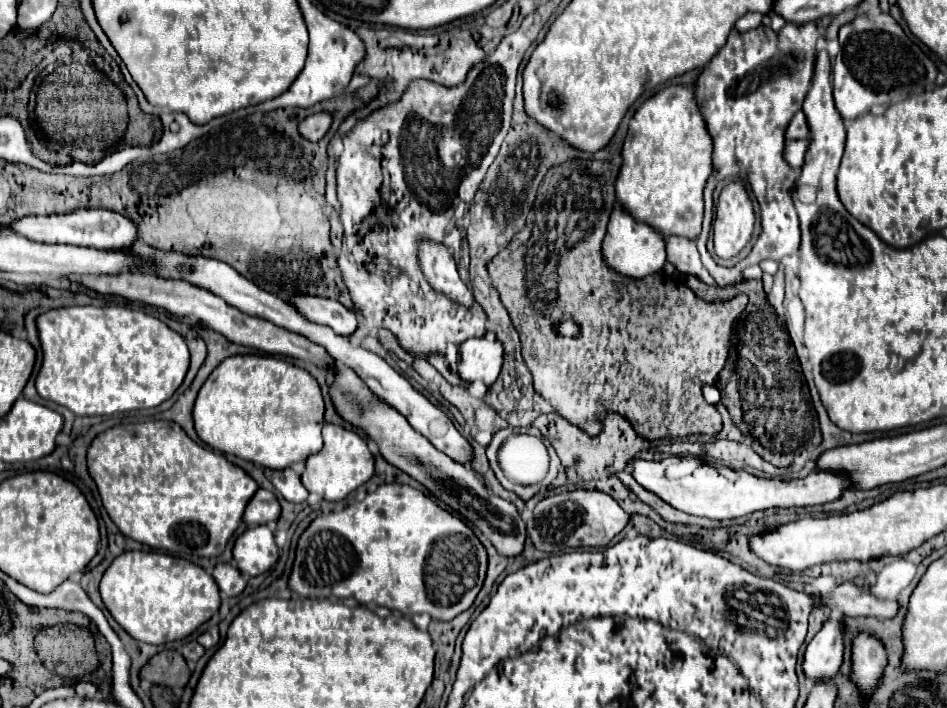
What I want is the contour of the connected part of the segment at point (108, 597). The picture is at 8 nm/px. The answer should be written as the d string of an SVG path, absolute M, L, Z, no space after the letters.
M124 552L120 554L110 568L104 572L100 582L100 594L114 616L114 620L134 638L146 644L166 644L174 640L182 640L198 630L204 622L208 622L220 608L220 592L216 580L206 574L198 564L176 558L162 552Z

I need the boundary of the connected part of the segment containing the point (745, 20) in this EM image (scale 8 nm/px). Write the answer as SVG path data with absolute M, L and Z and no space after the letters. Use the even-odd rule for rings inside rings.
M748 12L748 14L744 14L744 16L736 22L736 28L738 28L740 32L746 32L746 30L756 28L756 26L760 26L760 24L762 24L762 14L758 14L758 12Z

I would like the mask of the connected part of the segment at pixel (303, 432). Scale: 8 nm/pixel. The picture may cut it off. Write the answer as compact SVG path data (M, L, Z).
M244 354L224 360L212 376L204 382L194 404L194 426L198 436L212 448L234 454L238 458L258 462L266 468L286 468L278 464L294 464L306 460L310 454L322 450L322 424L324 424L324 396L316 378L306 370L272 356Z

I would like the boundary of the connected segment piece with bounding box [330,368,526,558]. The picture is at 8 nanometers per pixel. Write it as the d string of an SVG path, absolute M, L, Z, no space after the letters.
M336 370L330 376L334 376L330 384L330 396L340 412L340 416L356 426L362 426L362 430L380 442L380 454L402 472L408 472L414 480L424 484L436 498L440 498L444 504L448 504L452 510L460 512L468 520L472 520L494 544L494 548L506 556L516 558L524 550L526 540L526 528L524 522L516 510L514 504L502 500L500 496L494 496L486 490L484 482L472 472L472 468L462 466L454 462L452 458L444 456L440 450L436 450L424 436L420 436L406 420L396 412L392 406L384 404L372 392L360 382L360 378L350 370Z

